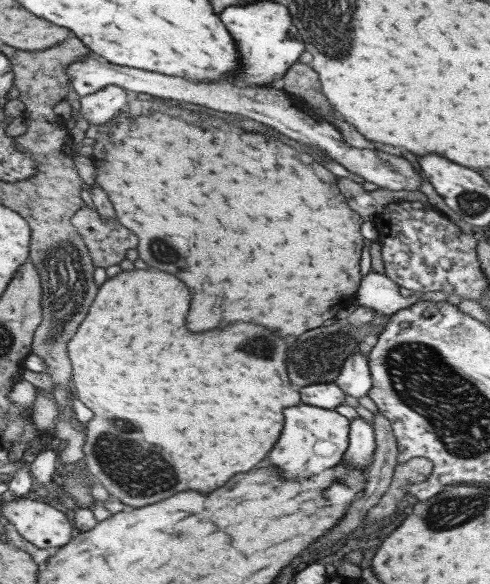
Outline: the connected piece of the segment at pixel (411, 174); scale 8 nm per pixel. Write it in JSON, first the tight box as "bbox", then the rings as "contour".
{"bbox":[66,53,423,191],"contour":[[[89,53],[84,58],[70,64],[66,68],[68,74],[69,87],[72,96],[82,97],[86,94],[93,94],[100,88],[107,85],[115,85],[131,90],[131,92],[143,92],[151,96],[177,100],[179,102],[189,102],[207,106],[211,110],[219,112],[229,112],[229,114],[240,114],[255,120],[265,126],[269,126],[275,132],[287,136],[302,144],[309,144],[324,150],[326,156],[330,156],[337,164],[341,164],[349,172],[361,176],[367,182],[373,182],[380,189],[385,190],[411,190],[417,191],[423,182],[422,173],[411,166],[411,162],[400,156],[385,153],[379,149],[358,149],[344,143],[341,133],[327,120],[319,121],[315,116],[307,114],[303,110],[291,105],[291,98],[281,89],[263,86],[235,86],[229,82],[217,82],[217,84],[205,84],[198,80],[187,80],[182,76],[165,76],[158,72],[117,66],[101,59],[95,53]]]}

